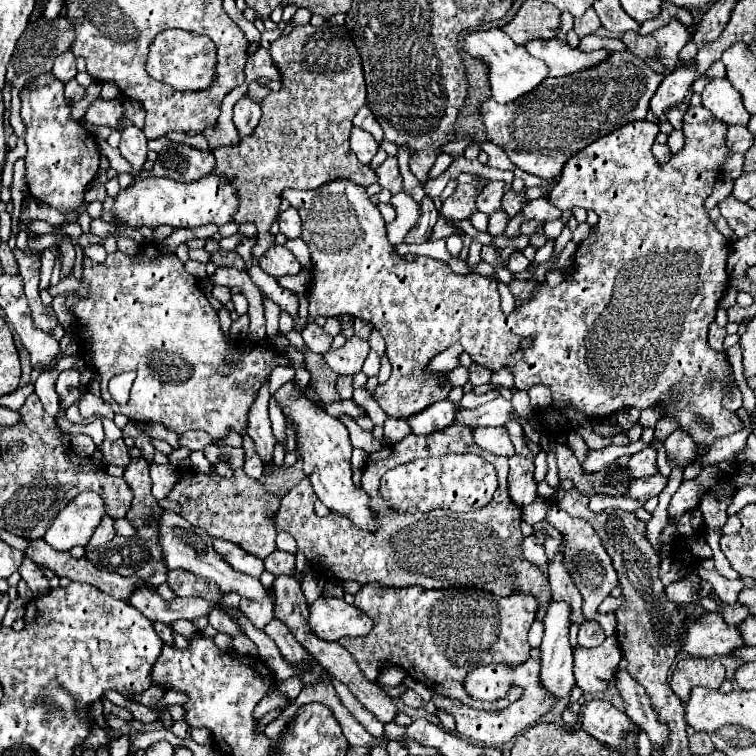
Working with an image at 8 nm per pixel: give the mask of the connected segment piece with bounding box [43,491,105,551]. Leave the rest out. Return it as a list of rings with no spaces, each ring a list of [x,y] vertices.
[[[93,491],[79,493],[69,505],[57,515],[49,531],[45,533],[45,541],[57,551],[69,551],[73,545],[85,547],[93,529],[99,525],[105,515],[105,501]]]

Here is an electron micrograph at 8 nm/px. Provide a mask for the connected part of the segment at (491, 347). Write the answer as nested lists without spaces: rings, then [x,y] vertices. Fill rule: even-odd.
[[[691,107],[687,111],[687,117],[683,119],[683,133],[685,133],[685,149],[679,153],[679,155],[673,155],[671,161],[667,165],[657,165],[653,153],[651,153],[651,145],[655,141],[655,135],[659,131],[657,123],[645,123],[647,119],[643,121],[633,121],[629,125],[623,125],[621,129],[601,137],[601,141],[595,141],[593,145],[585,147],[581,153],[573,155],[563,173],[561,173],[561,179],[559,183],[553,187],[553,191],[548,197],[548,201],[551,201],[555,207],[561,211],[566,209],[570,210],[572,207],[582,207],[586,210],[594,210],[599,213],[601,221],[591,229],[589,237],[585,241],[579,243],[579,249],[575,253],[575,265],[573,265],[573,271],[569,275],[563,277],[563,281],[557,285],[557,287],[549,287],[549,283],[539,283],[539,281],[521,281],[521,279],[513,279],[509,283],[509,289],[511,293],[521,299],[521,305],[513,309],[513,313],[505,315],[501,309],[499,309],[499,293],[497,293],[497,283],[493,277],[483,277],[479,273],[469,273],[469,275],[457,275],[451,271],[451,267],[439,259],[431,259],[431,257],[415,257],[413,261],[405,261],[403,257],[399,257],[395,253],[395,249],[391,247],[391,243],[387,241],[385,221],[378,209],[377,205],[373,205],[367,197],[367,191],[365,187],[349,181],[349,179],[333,179],[333,181],[327,181],[325,185],[313,189],[313,191],[295,191],[295,189],[285,189],[281,193],[281,199],[289,201],[291,207],[295,207],[301,215],[301,221],[303,221],[303,231],[301,231],[301,239],[309,245],[309,251],[311,251],[311,261],[313,261],[313,287],[309,285],[309,315],[311,317],[317,317],[317,315],[327,315],[327,317],[339,317],[343,313],[347,315],[353,315],[357,319],[363,319],[367,323],[371,323],[385,339],[385,345],[387,345],[387,357],[391,359],[391,367],[393,367],[393,373],[389,377],[389,381],[385,385],[379,385],[377,391],[375,391],[375,399],[379,401],[381,409],[391,415],[391,417],[397,417],[397,419],[405,419],[413,413],[418,413],[429,406],[435,401],[445,400],[448,397],[451,385],[443,385],[440,379],[443,378],[443,373],[431,374],[427,370],[427,363],[431,361],[431,357],[435,357],[437,353],[445,351],[449,345],[453,343],[461,343],[463,349],[471,355],[473,363],[479,363],[483,367],[487,367],[491,373],[493,371],[499,371],[503,367],[507,367],[513,377],[515,377],[515,387],[517,389],[523,389],[523,391],[529,391],[531,387],[535,385],[545,385],[551,389],[553,393],[553,401],[547,409],[541,411],[541,427],[543,431],[547,433],[549,431],[549,437],[551,439],[557,439],[559,433],[567,431],[571,427],[571,423],[567,421],[567,415],[565,415],[565,409],[563,407],[575,407],[577,411],[581,411],[583,415],[587,415],[589,419],[606,419],[609,416],[615,414],[622,409],[631,409],[631,407],[637,407],[639,411],[643,409],[651,409],[659,403],[665,405],[665,415],[673,417],[677,421],[677,427],[683,429],[685,433],[689,433],[693,437],[695,443],[703,443],[707,447],[713,447],[713,443],[721,437],[729,437],[737,431],[741,431],[745,425],[743,421],[723,409],[721,405],[721,399],[731,393],[733,389],[737,389],[737,383],[735,383],[735,377],[733,377],[733,367],[729,365],[727,361],[727,355],[725,353],[717,353],[713,351],[709,345],[707,345],[707,327],[709,323],[715,319],[715,311],[717,311],[717,303],[723,295],[723,291],[727,289],[727,283],[729,283],[729,275],[727,275],[727,255],[729,255],[729,241],[715,229],[715,225],[709,221],[709,213],[705,211],[703,207],[703,201],[705,197],[711,193],[713,189],[713,183],[715,183],[715,175],[719,175],[721,171],[721,165],[727,157],[727,149],[725,149],[725,129],[727,125],[721,125],[721,121],[717,121],[707,109],[701,109],[699,107]],[[527,335],[533,335],[535,341],[529,349],[519,349],[517,347],[517,341],[521,337],[527,337]],[[693,413],[705,413],[705,421],[711,423],[711,427],[707,425],[697,425],[697,421],[693,421]]]

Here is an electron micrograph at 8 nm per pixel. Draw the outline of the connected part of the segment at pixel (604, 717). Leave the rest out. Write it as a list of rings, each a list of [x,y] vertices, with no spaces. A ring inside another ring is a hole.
[[[593,699],[585,703],[579,719],[589,735],[605,741],[605,745],[613,749],[623,751],[635,743],[635,729],[631,719],[617,707],[613,707],[609,701]]]

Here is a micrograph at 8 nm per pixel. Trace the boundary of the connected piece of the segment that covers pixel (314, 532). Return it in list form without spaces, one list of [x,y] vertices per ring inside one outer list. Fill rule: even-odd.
[[[449,425],[441,431],[435,431],[431,435],[419,437],[409,433],[407,437],[403,437],[401,441],[383,447],[381,451],[375,451],[367,457],[367,463],[363,467],[363,491],[369,495],[369,509],[373,513],[373,517],[377,517],[377,529],[375,531],[365,531],[359,529],[345,513],[333,513],[327,517],[319,517],[313,511],[313,501],[317,499],[313,485],[309,481],[309,477],[305,477],[299,485],[295,485],[289,493],[285,493],[283,501],[281,501],[281,509],[277,513],[277,529],[289,533],[297,545],[299,551],[305,553],[305,557],[309,559],[311,569],[315,569],[317,573],[323,575],[323,579],[331,581],[331,579],[339,579],[339,581],[359,581],[359,583],[383,583],[383,585],[391,585],[391,587],[411,587],[411,585],[419,585],[425,589],[447,589],[447,587],[477,587],[477,589],[485,589],[497,595],[507,595],[507,593],[515,593],[515,591],[525,591],[525,593],[533,593],[535,597],[539,597],[539,605],[547,603],[551,599],[551,591],[549,591],[549,583],[547,579],[541,575],[541,571],[525,561],[523,553],[521,553],[521,543],[523,543],[523,535],[521,535],[521,509],[517,509],[507,495],[507,459],[505,457],[497,457],[491,453],[483,453],[471,437],[471,429],[465,425]],[[451,453],[477,453],[481,457],[485,457],[489,463],[493,463],[493,467],[497,469],[497,477],[499,477],[499,487],[493,495],[493,501],[481,509],[469,511],[469,513],[453,513],[449,509],[433,509],[429,513],[393,513],[391,509],[385,507],[385,501],[381,501],[379,497],[379,479],[383,477],[385,471],[419,459],[419,457],[439,457],[439,455],[451,455]]]

